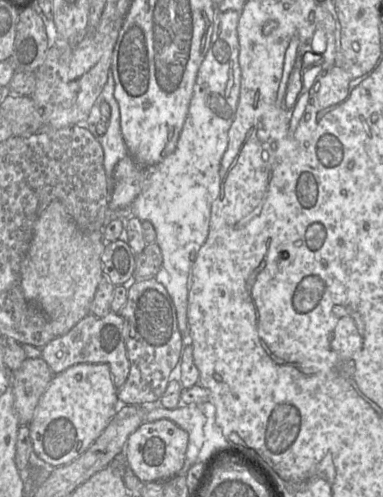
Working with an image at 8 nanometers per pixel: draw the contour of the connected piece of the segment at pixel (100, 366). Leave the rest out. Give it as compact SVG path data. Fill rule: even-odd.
M80 363L54 375L29 423L34 454L54 468L74 461L100 436L119 406L106 363Z

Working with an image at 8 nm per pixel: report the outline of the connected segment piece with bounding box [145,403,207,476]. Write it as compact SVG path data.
M179 403L175 409L154 408L145 414L145 422L168 419L188 433L189 442L186 457L184 465L179 471L179 475L181 476L186 476L189 469L197 461L204 441L204 425L207 419L197 404L202 403Z

